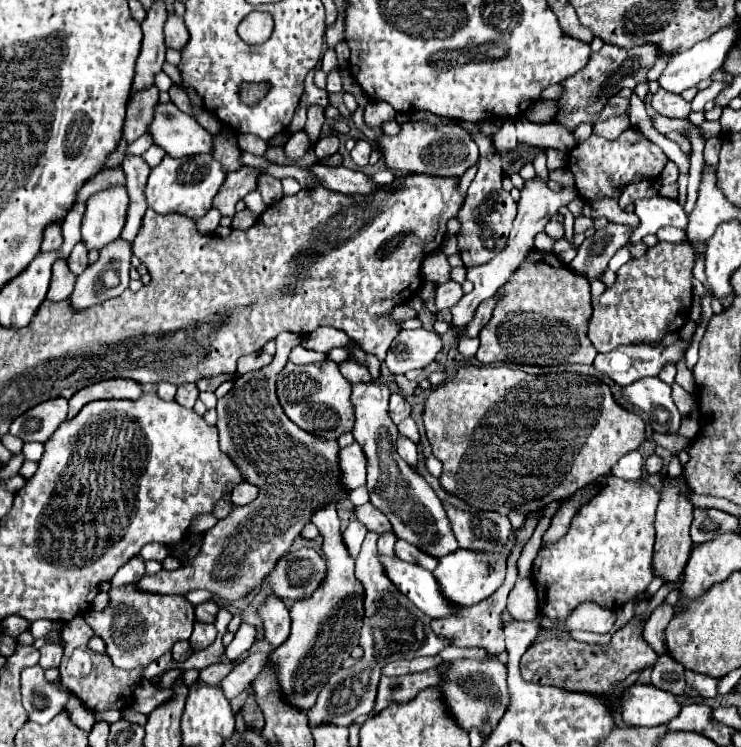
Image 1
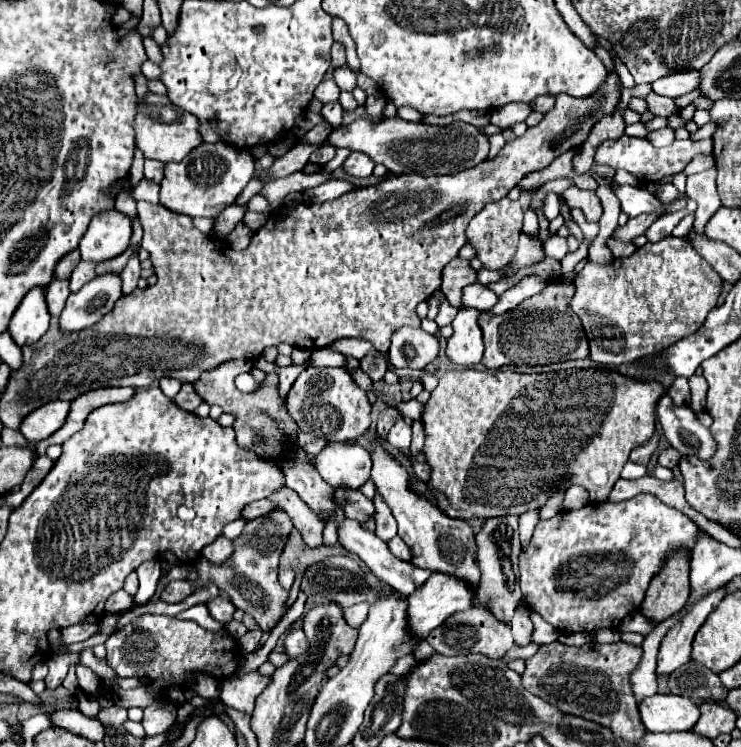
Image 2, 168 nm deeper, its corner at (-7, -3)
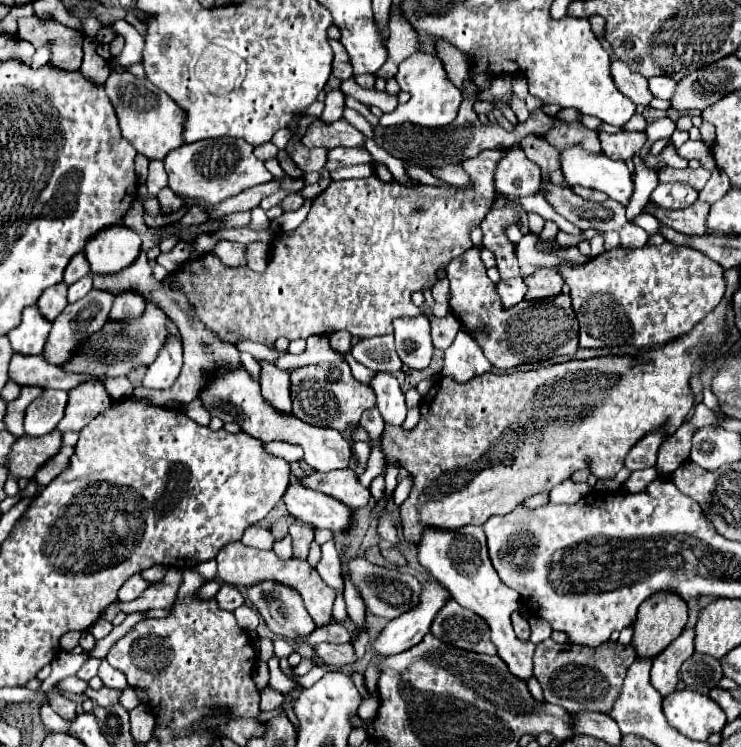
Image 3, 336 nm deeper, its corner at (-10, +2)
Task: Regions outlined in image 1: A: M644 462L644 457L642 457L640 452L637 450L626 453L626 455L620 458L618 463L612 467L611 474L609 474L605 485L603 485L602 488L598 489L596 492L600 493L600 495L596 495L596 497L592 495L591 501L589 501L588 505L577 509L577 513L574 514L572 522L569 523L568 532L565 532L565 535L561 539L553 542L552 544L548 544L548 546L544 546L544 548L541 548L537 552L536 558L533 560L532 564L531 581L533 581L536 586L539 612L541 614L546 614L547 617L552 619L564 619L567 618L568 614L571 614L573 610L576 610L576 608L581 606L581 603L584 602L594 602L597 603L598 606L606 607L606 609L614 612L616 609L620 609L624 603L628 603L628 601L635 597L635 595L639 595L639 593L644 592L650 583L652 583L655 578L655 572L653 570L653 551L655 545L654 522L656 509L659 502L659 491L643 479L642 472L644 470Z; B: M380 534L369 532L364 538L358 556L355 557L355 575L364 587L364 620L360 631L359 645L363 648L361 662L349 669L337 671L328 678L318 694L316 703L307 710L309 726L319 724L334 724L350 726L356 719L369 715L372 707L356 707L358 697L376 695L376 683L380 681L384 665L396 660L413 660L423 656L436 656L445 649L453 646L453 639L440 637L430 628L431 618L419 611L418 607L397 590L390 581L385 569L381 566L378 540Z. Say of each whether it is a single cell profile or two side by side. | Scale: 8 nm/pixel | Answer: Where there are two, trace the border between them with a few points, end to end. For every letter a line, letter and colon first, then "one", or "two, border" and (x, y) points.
A: two, border (611, 474), (630, 481), (639, 481), (642, 477)
B: one

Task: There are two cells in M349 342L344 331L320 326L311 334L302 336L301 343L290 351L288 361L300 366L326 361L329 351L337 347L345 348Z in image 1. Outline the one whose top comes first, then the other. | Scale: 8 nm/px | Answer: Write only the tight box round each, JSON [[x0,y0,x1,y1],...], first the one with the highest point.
[[300,326,350,353],[288,344,329,366]]

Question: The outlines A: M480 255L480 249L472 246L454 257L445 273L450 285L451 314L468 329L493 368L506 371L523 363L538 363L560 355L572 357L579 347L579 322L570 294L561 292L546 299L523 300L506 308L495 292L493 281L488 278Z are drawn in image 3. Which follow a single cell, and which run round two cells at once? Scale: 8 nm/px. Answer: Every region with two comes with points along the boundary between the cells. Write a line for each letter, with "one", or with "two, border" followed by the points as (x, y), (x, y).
A: one

